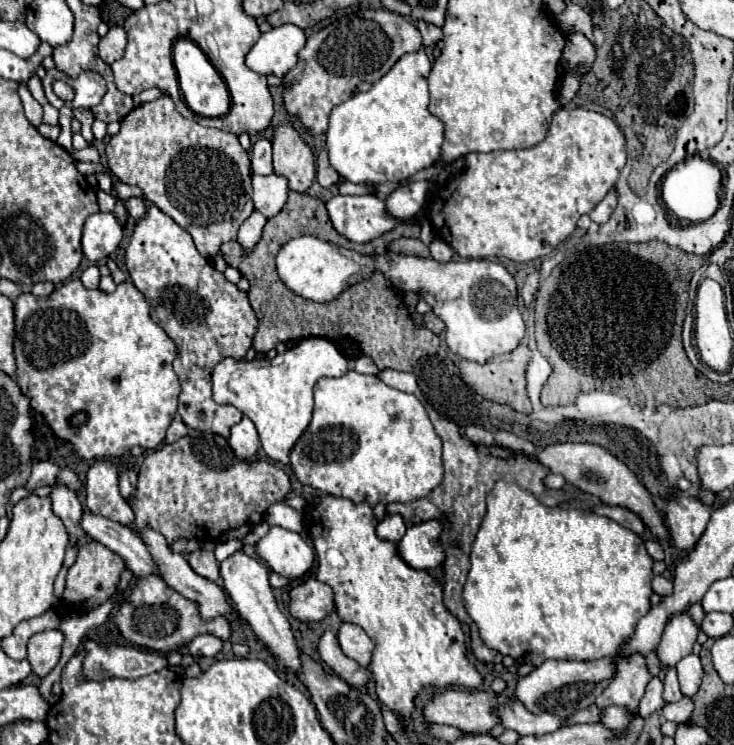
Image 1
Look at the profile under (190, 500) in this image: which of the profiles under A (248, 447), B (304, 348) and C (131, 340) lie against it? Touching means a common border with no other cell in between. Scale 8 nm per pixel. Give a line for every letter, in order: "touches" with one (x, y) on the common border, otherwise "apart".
A: touches (235, 452)
B: touches (274, 462)
C: touches (155, 448)

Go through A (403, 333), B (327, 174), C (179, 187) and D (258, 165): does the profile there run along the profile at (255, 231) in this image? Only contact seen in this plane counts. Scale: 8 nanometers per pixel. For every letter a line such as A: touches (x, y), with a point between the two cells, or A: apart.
A: touches (255, 244)
B: apart
C: touches (241, 224)
D: apart

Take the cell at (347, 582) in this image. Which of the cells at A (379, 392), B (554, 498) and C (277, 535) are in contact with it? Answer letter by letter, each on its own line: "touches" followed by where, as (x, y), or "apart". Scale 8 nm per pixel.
A: touches (350, 499)
B: touches (442, 596)
C: touches (314, 556)

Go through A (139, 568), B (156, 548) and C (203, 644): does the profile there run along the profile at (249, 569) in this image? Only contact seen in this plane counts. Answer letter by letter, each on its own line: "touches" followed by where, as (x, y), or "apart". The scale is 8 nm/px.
A: apart
B: touches (224, 590)
C: apart

